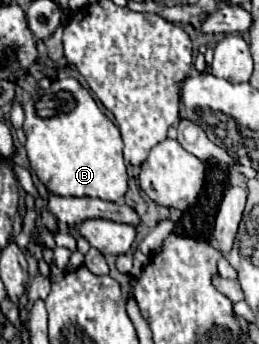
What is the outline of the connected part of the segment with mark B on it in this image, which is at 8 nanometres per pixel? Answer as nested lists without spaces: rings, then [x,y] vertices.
[[[55,79],[49,89],[39,89],[25,103],[25,125],[27,159],[39,181],[53,193],[63,197],[99,197],[105,201],[121,203],[127,191],[127,169],[123,161],[123,141],[117,125],[97,107],[91,93],[79,85],[77,79]]]

